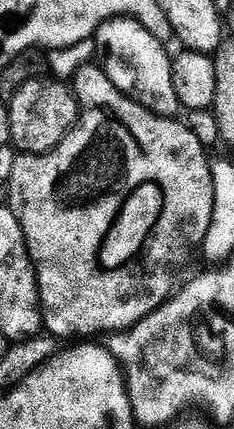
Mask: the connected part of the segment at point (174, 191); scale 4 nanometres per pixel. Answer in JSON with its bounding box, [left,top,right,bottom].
[120,109,216,247]

